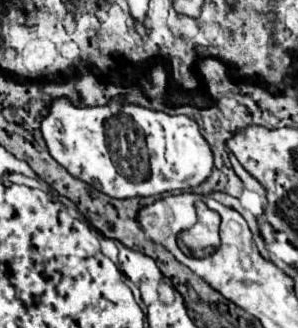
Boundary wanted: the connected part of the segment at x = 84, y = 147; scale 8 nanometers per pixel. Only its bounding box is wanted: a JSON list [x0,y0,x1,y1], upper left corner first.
[41,98,213,200]

